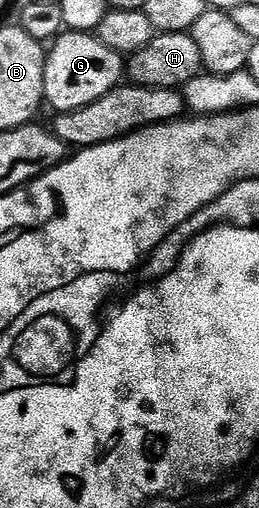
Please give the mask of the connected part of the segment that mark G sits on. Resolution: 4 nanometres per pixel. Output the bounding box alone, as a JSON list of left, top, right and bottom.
[43,31,125,113]

